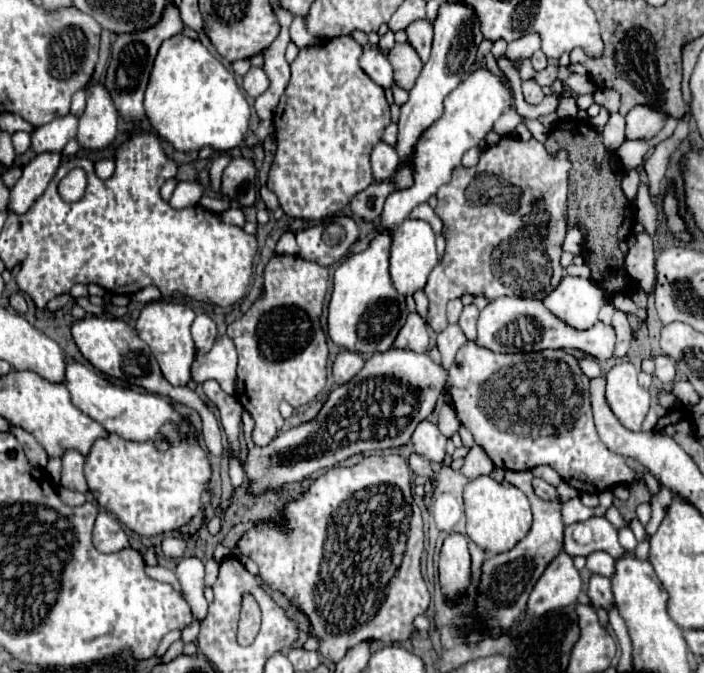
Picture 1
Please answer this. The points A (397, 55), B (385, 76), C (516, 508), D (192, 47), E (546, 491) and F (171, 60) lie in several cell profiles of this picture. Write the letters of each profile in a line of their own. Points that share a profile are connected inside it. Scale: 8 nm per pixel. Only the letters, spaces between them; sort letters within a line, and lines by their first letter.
A
B
C
D F
E

